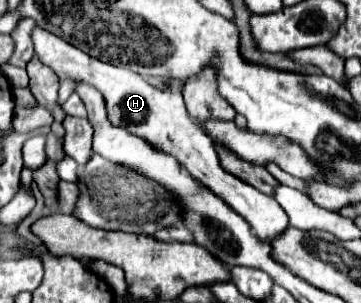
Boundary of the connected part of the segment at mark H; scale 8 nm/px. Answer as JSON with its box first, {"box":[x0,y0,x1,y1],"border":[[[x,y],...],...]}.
{"box":[31,27,289,239],"border":[[[41,27],[33,29],[31,39],[35,43],[35,53],[39,55],[39,59],[59,75],[58,103],[60,105],[63,105],[67,101],[67,97],[74,93],[77,83],[87,83],[97,87],[101,91],[101,95],[105,97],[107,115],[113,125],[125,127],[133,135],[139,135],[141,139],[151,143],[151,147],[155,147],[157,151],[165,151],[171,157],[175,157],[181,163],[181,167],[189,171],[191,177],[195,177],[195,179],[199,179],[199,183],[211,187],[211,191],[215,191],[215,195],[225,199],[235,213],[239,213],[243,219],[247,219],[247,223],[251,225],[255,235],[259,235],[259,239],[269,239],[269,237],[275,237],[281,231],[285,231],[289,217],[285,215],[281,205],[273,197],[243,183],[241,179],[237,179],[235,175],[227,173],[221,167],[217,151],[213,147],[213,141],[189,117],[181,91],[155,89],[141,75],[137,75],[125,67],[115,67],[115,65],[103,63],[95,57],[89,57],[87,53],[79,51],[77,47],[71,47],[71,43],[65,43],[65,39],[59,39],[57,35],[43,31]]]}

